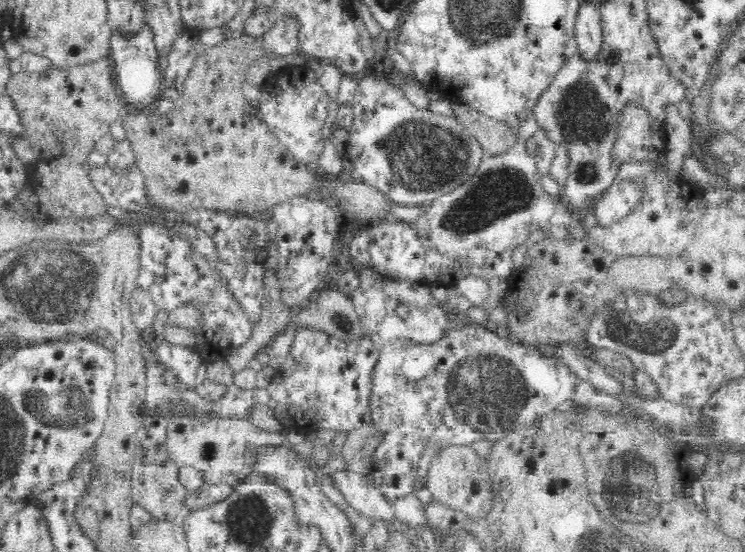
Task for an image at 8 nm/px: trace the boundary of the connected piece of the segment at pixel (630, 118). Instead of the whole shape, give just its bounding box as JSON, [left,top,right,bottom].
[613,105,665,164]

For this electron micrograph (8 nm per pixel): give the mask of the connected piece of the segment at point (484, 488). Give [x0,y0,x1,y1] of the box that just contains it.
[424,444,492,526]

